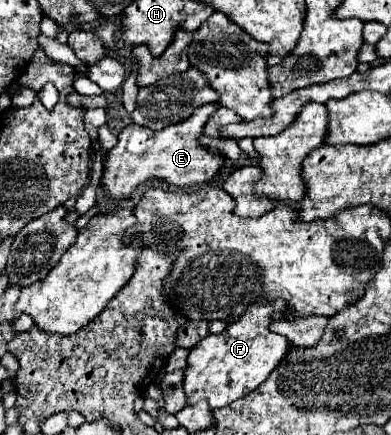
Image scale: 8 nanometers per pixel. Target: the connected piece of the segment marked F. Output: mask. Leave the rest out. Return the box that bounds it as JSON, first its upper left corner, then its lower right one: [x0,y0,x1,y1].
[183,304,291,408]

